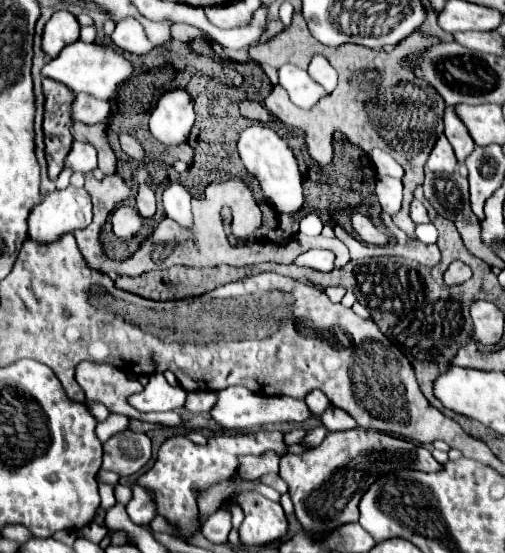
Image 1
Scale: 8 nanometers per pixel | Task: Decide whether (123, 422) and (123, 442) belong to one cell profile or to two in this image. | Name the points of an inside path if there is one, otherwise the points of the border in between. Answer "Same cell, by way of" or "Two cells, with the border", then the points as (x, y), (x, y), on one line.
Two cells, with the border (103, 444), (108, 439), (110, 439), (110, 437), (113, 437), (118, 433), (124, 432), (125, 430), (130, 430)

